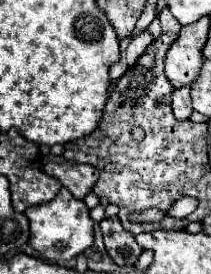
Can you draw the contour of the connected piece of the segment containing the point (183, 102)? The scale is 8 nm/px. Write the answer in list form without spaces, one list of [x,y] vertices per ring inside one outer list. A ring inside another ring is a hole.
[[[180,87],[172,91],[172,109],[178,121],[186,121],[192,115],[192,101],[190,101],[190,87]]]

